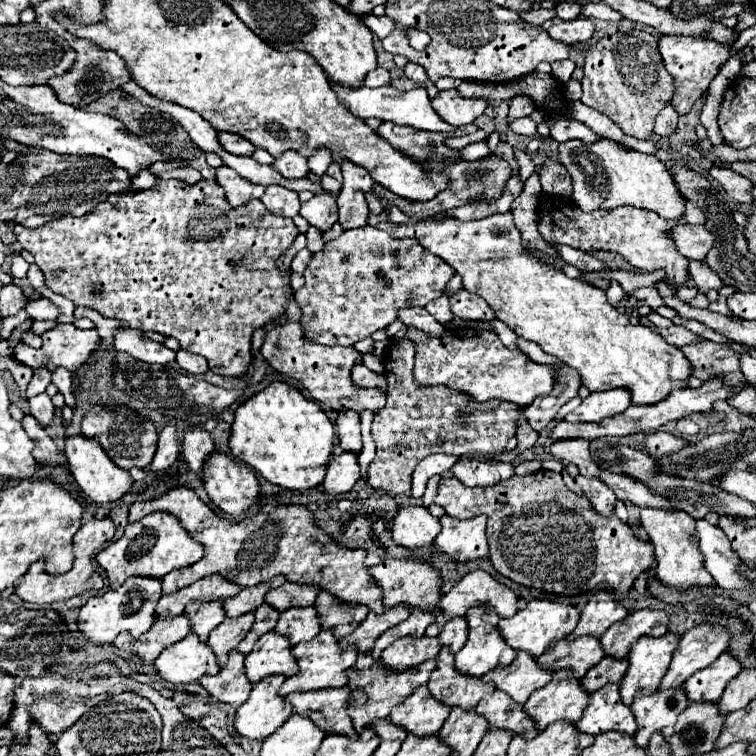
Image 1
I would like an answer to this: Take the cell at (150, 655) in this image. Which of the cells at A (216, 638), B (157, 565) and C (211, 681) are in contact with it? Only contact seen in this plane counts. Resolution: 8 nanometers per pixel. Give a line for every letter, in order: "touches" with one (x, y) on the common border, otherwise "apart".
A: apart
B: apart
C: apart

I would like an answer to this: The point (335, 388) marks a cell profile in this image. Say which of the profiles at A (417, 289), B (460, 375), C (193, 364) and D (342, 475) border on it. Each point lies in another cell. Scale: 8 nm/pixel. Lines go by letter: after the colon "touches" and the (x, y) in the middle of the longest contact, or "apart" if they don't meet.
A: touches (309, 338)
B: apart
C: apart
D: apart

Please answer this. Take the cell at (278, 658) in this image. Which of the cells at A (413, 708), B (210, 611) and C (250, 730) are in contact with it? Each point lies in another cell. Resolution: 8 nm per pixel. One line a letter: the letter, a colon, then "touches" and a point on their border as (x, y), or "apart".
A: apart
B: apart
C: touches (272, 674)

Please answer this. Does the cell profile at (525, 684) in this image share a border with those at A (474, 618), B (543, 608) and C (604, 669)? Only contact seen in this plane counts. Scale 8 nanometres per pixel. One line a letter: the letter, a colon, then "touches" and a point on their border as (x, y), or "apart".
A: touches (500, 665)
B: touches (527, 653)
C: apart

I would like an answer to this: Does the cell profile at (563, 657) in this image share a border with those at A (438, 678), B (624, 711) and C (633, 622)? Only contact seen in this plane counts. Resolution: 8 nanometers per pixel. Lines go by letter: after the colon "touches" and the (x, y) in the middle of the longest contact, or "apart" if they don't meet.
A: apart
B: apart
C: touches (602, 647)

